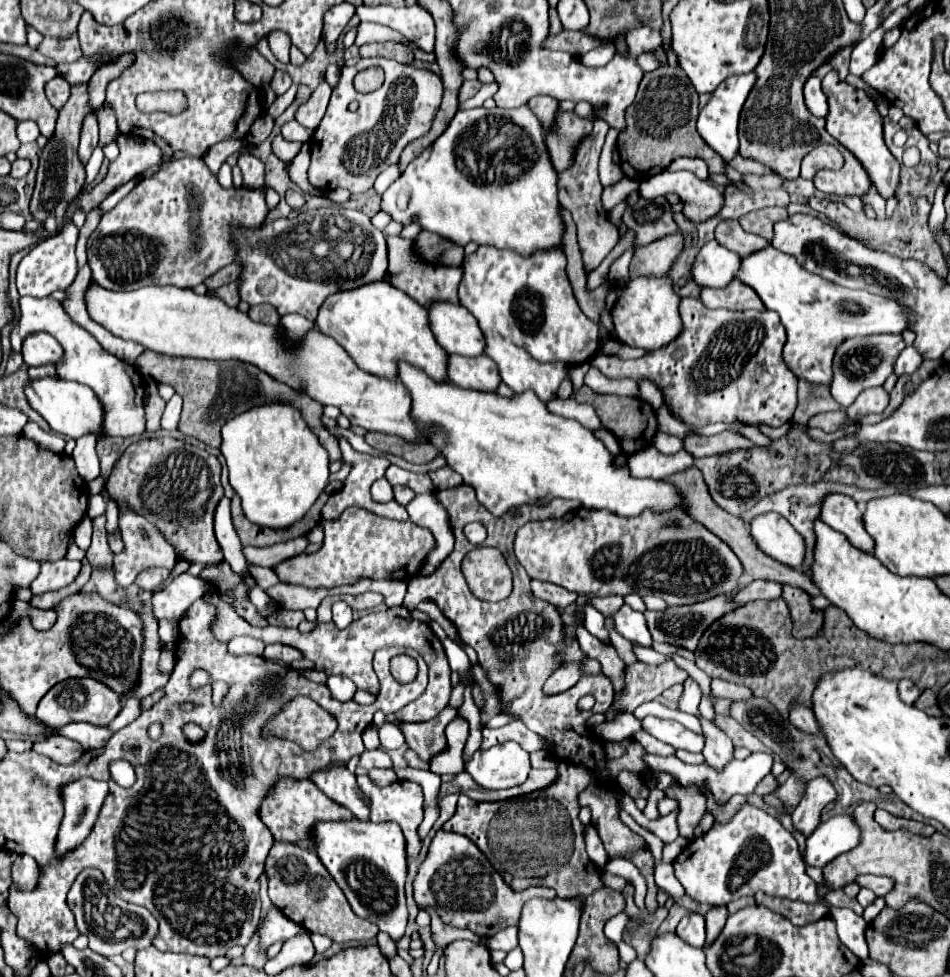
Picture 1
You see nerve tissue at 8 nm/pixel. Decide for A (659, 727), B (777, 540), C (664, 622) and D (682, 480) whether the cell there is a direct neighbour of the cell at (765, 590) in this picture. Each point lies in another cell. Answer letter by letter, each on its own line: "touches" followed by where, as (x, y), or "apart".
A: apart
B: apart
C: touches (731, 600)
D: touches (767, 579)

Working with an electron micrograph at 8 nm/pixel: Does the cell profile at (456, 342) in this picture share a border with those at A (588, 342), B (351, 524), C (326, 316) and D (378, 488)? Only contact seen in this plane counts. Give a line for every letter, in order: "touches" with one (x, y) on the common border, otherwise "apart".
A: touches (474, 317)
B: apart
C: touches (434, 334)
D: apart

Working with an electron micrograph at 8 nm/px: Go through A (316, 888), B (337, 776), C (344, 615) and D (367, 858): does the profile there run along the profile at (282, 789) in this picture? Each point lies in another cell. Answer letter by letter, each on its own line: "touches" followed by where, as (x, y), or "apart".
A: touches (295, 843)
B: touches (332, 799)
C: apart
D: touches (326, 821)

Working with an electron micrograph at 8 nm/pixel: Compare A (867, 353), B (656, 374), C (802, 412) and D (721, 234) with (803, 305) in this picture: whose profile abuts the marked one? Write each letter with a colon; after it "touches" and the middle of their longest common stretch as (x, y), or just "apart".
A: touches (852, 338)
B: touches (784, 343)
C: touches (813, 384)
D: touches (756, 251)

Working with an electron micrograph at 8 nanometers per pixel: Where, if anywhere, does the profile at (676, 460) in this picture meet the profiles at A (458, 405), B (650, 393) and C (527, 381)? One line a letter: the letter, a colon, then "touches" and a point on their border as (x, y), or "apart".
A: touches (641, 476)
B: apart
C: apart

